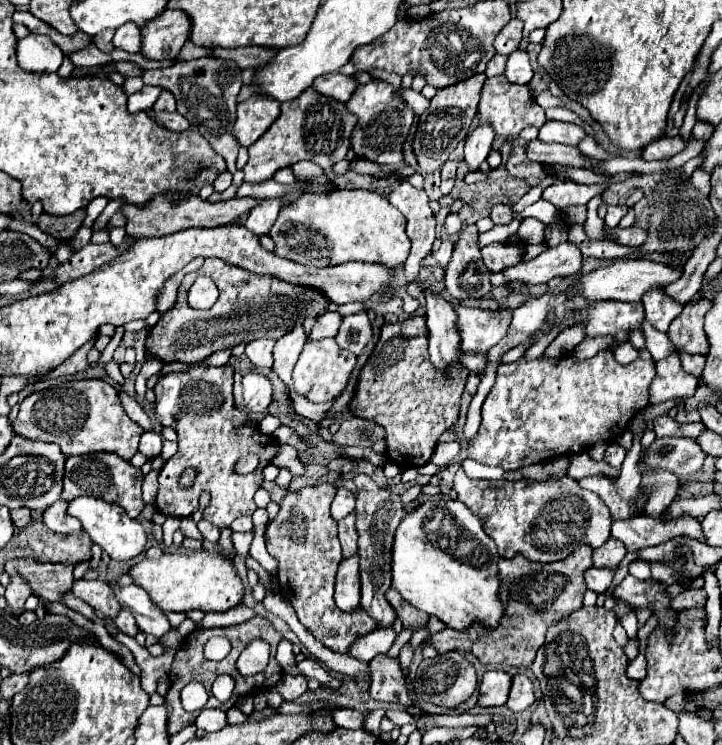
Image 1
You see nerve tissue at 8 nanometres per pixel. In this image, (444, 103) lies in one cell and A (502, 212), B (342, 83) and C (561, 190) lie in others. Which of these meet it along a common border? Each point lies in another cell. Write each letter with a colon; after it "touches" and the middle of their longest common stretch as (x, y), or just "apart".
A: apart
B: apart
C: apart

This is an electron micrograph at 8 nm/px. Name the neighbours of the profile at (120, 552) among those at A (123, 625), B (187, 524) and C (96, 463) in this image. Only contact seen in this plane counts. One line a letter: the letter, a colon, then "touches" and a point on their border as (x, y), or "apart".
A: apart
B: apart
C: touches (106, 502)

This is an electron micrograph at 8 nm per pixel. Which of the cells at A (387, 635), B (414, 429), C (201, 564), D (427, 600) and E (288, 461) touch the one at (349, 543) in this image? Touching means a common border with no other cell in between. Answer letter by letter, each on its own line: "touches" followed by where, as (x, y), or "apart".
A: apart
B: apart
C: apart
D: apart
E: apart

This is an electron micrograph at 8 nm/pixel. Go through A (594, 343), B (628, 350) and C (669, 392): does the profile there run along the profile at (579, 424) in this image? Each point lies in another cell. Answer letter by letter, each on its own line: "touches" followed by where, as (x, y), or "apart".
A: touches (589, 358)
B: touches (619, 362)
C: touches (650, 383)

